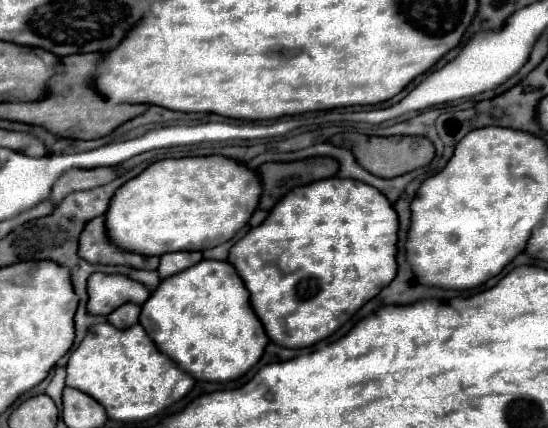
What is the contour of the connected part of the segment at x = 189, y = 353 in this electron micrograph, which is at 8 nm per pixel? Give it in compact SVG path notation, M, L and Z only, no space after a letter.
M202 260L194 268L162 280L160 286L142 304L140 324L162 354L166 354L192 378L204 382L224 382L246 374L260 360L264 346L268 344L268 336L250 308L248 290L244 288L240 276L228 262L218 260Z

